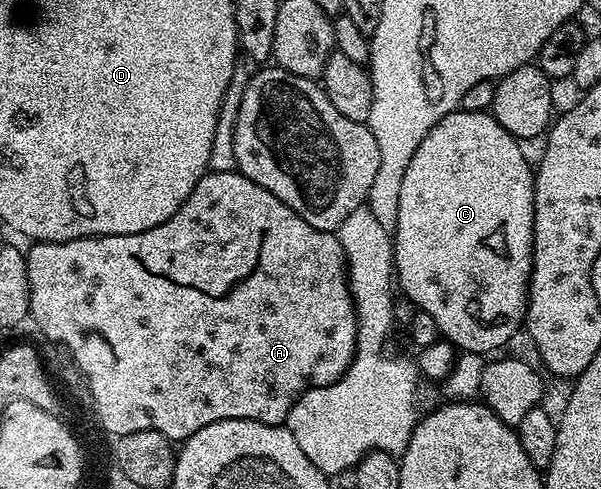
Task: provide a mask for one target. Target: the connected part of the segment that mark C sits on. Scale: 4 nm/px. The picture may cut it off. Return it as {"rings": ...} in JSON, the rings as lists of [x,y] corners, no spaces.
{"rings":[[[455,110],[439,125],[423,137],[423,145],[415,149],[415,157],[411,157],[411,165],[407,165],[407,173],[403,173],[403,189],[397,191],[397,230],[393,244],[393,265],[395,283],[414,304],[416,310],[431,313],[435,317],[435,325],[439,325],[442,336],[457,346],[461,351],[486,353],[501,347],[513,334],[522,330],[525,322],[525,304],[529,302],[529,274],[533,268],[533,177],[535,174],[531,163],[525,160],[521,152],[522,144],[514,135],[507,133],[503,125],[489,111]]]}

